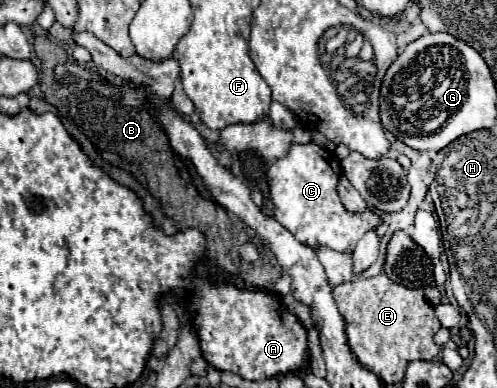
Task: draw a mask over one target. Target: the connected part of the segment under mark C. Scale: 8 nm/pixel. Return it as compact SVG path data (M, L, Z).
M316 143L292 145L286 157L268 167L266 177L274 219L286 227L300 243L312 249L324 245L340 253L352 253L358 239L382 223L382 217L370 209L362 211L360 215L346 211L336 191L340 179L340 161L332 151Z

